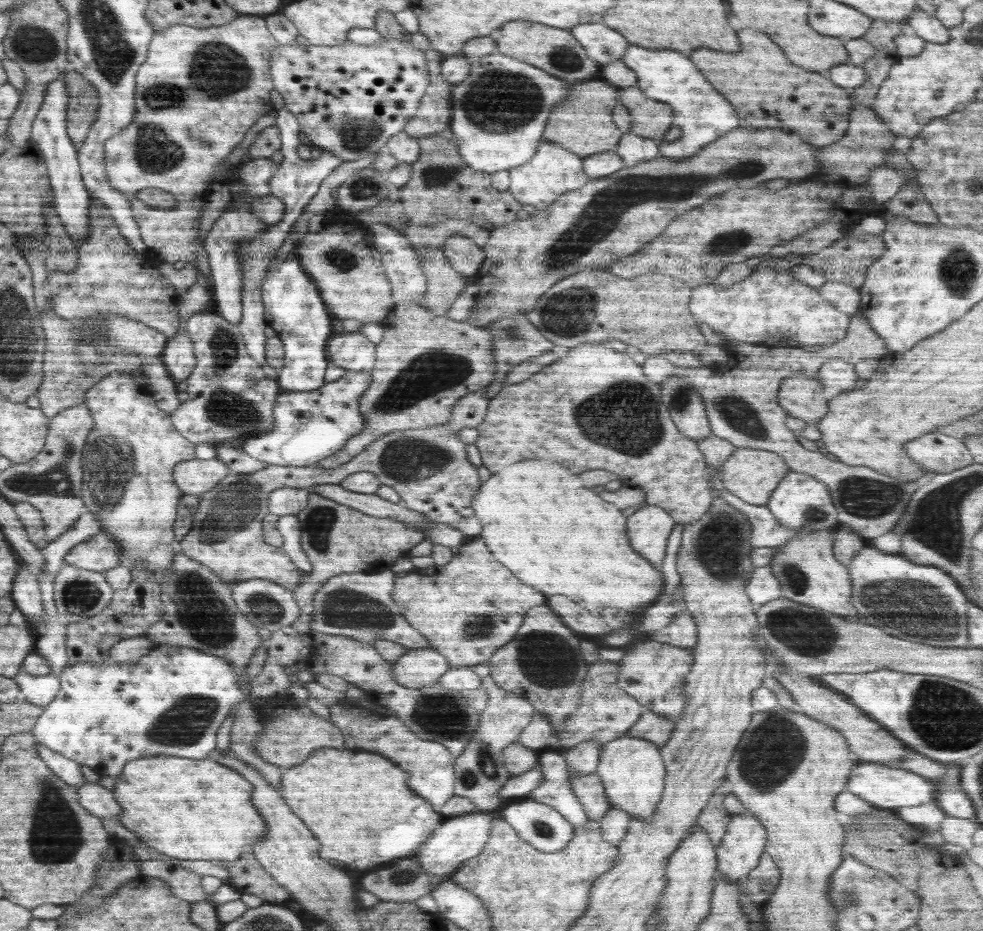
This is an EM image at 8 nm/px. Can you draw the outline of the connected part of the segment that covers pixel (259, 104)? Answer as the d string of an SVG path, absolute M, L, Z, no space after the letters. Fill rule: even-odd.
M240 14L226 24L206 28L176 24L162 32L156 32L153 36L148 58L136 76L138 114L129 126L107 140L105 160L109 181L129 198L135 219L138 220L141 239L150 250L152 258L159 262L181 261L187 265L196 265L198 273L210 279L207 253L202 249L195 249L200 232L202 204L205 202L202 194L210 192L202 192L202 186L208 185L214 172L220 172L218 181L225 185L237 177L242 164L228 166L226 170L221 167L224 160L234 152L248 128L256 124L258 118L275 110L270 101L270 92L275 89L271 77L270 56L277 43L267 27L265 16L261 15ZM144 188L160 188L170 192L176 198L176 206L162 209L146 205L134 195Z

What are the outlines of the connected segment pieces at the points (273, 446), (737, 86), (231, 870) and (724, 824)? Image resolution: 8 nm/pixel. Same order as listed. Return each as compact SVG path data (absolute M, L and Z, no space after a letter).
M347 370L342 378L316 390L282 390L274 404L272 428L264 434L246 437L241 449L268 465L303 467L321 462L363 429L365 420L360 414L360 398L370 383L370 372Z
M744 28L738 32L738 38L742 42L742 50L738 54L698 48L690 54L690 60L694 60L696 68L734 106L740 127L754 132L764 128L788 130L804 142L818 147L828 146L842 138L848 128L851 111L847 89L831 81L828 74L792 64L767 34Z
M253 852L244 853L238 860L220 861L220 864L223 864L222 868L230 875L227 884L241 894L254 894L264 903L279 905L291 896L290 892L278 886L274 878L262 868Z
M717 791L712 795L706 807L701 811L701 814L697 817L696 825L702 827L702 830L706 832L711 843L717 847L723 836L726 834L729 822L733 818L730 812L726 811L723 800L725 794Z

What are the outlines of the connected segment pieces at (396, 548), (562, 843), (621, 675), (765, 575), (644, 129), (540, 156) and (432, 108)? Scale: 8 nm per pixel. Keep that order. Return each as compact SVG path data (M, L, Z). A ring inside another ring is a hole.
M311 492L306 508L298 514L301 528L301 546L313 566L309 575L302 575L301 583L293 589L299 616L291 627L299 635L311 630L313 594L329 578L342 573L379 573L388 570L399 558L410 557L412 547L423 542L425 536L416 527L391 518L368 516L355 508L338 504Z
M527 798L519 804L510 804L499 814L517 835L542 852L556 852L564 848L574 836L574 827L552 807Z
M654 640L644 641L628 650L623 660L618 662L617 683L643 707L674 720L676 725L686 706L685 680L693 663L692 658L690 648L676 648L674 645L660 644Z
M767 566L755 568L745 586L746 594L755 607L782 597L778 580Z
M637 85L621 87L620 95L620 104L630 112L630 132L660 142L673 125L672 107L646 98Z
M542 141L526 164L507 171L510 177L508 191L522 205L531 204L537 209L546 208L565 192L582 188L590 180L583 169L583 157L560 148L558 143L552 141Z
M429 48L425 52L429 86L420 100L416 114L404 127L404 132L412 138L420 138L429 134L442 132L451 122L451 88L452 83L446 82L442 76L441 54Z

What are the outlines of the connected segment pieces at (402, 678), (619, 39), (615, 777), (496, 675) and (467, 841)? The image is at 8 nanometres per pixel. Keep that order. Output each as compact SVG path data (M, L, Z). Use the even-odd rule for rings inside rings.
M408 649L392 665L393 679L408 688L432 686L452 666L436 649Z
M602 21L579 24L571 28L570 32L584 46L587 56L599 66L620 60L628 48L626 38L613 28L608 28Z
M620 736L617 740L604 744L600 749L600 761L595 774L603 783L611 807L618 807L631 818L646 821L652 819L665 787L666 768L660 746L642 739Z
M536 606L525 615L524 622L519 625L518 634L504 646L494 651L494 654L487 660L492 680L504 690L513 692L518 696L523 696L530 701L535 711L547 716L553 736L559 732L565 720L575 713L581 699L581 682L585 679L588 664L579 652L579 642L581 641L574 631L558 620L559 615L554 614L552 609L545 606Z
M474 812L446 818L432 831L428 840L414 853L412 857L425 870L424 874L430 878L433 885L442 880L453 879L460 865L465 860L471 860L483 851L488 842L493 816L490 812Z

